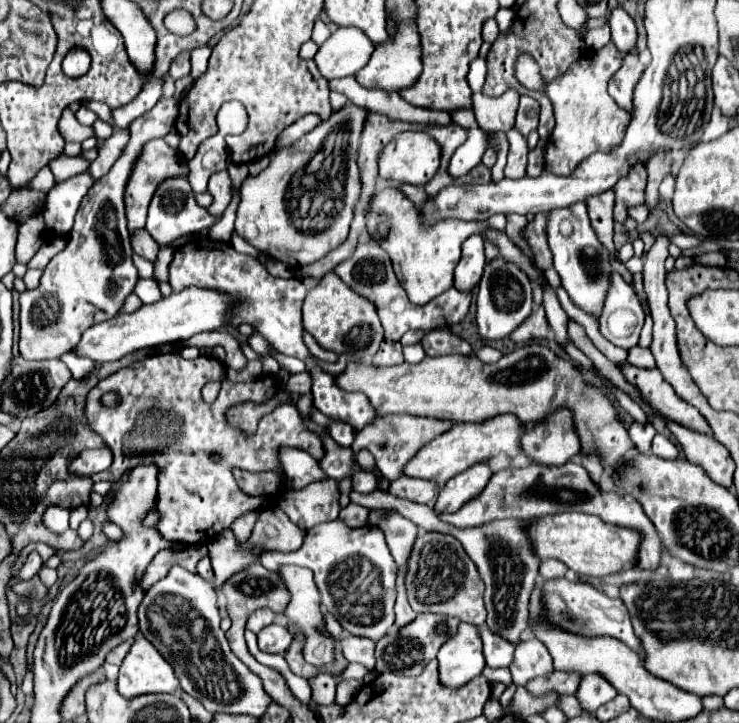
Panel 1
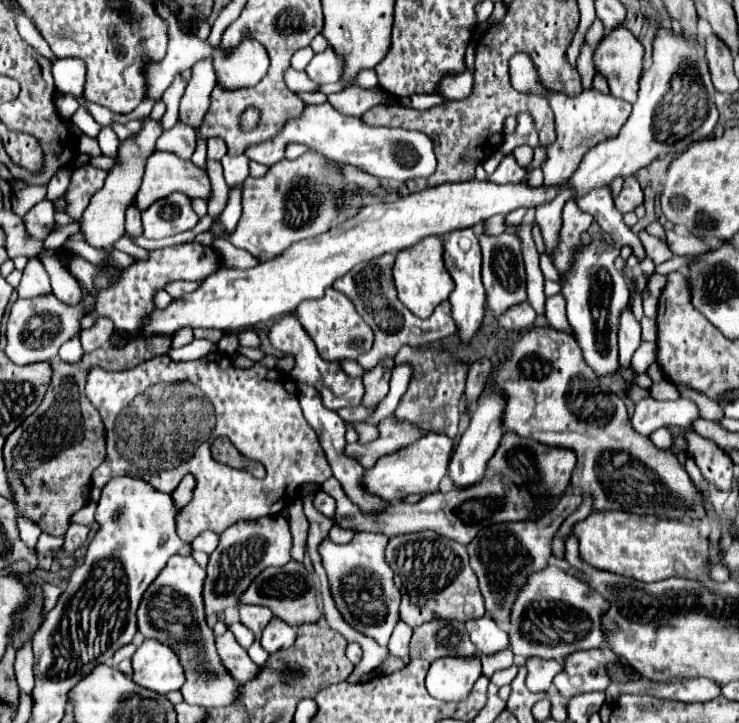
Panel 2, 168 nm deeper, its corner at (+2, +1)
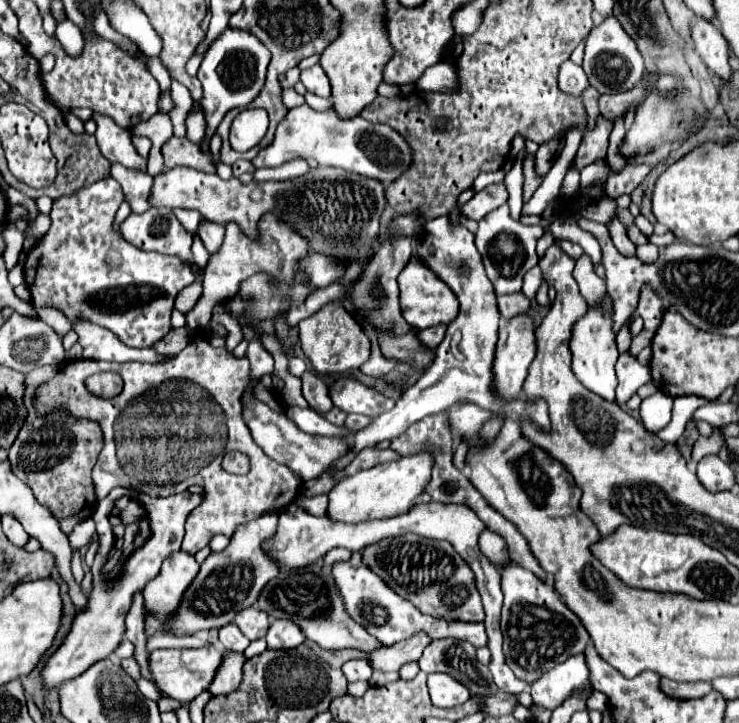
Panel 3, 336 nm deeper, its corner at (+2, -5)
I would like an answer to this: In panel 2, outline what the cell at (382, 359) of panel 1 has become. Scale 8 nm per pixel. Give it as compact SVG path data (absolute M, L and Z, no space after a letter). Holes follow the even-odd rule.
M387 360L363 376L363 384L365 384L363 406L365 408L375 408L387 396L391 370L393 370L393 360Z

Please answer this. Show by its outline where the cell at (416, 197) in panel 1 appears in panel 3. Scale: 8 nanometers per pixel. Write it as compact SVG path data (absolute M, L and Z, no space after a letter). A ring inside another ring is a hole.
M293 160L287 162L285 166L271 168L271 170L257 170L255 180L295 180L299 176L305 176L311 168L307 166L305 160Z

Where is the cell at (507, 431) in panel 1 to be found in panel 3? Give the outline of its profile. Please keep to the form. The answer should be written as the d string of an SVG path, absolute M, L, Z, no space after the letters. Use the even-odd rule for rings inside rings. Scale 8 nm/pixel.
M423 450L421 454L401 456L395 462L383 462L369 470L361 470L353 476L347 476L331 490L329 516L333 520L343 520L343 522L361 522L361 520L405 514L415 504L415 500L425 492L433 464L435 456L429 450Z

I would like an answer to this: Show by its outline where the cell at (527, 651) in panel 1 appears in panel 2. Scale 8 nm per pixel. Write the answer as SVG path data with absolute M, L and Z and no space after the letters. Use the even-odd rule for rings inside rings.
M527 660L527 688L531 692L549 692L553 678L563 670L563 662L557 660Z

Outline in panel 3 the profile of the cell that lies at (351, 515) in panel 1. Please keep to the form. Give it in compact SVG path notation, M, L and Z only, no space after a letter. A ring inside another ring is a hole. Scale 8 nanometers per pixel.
M333 548L325 554L325 564L333 564L333 562L339 562L339 560L347 560L351 556L349 550L345 548Z

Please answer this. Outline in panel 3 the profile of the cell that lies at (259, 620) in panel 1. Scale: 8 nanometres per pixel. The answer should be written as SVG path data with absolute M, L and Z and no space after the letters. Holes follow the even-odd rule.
M251 606L251 608L245 608L237 614L235 624L241 628L241 632L249 640L257 640L257 638L263 638L267 634L271 620L269 620L269 614Z

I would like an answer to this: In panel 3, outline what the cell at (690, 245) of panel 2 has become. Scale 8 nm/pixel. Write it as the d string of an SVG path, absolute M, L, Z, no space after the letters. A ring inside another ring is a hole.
M655 224L655 232L653 232L653 236L649 236L649 242L653 242L659 248L663 248L663 246L669 246L671 242L675 242L675 236L669 232L667 226Z

